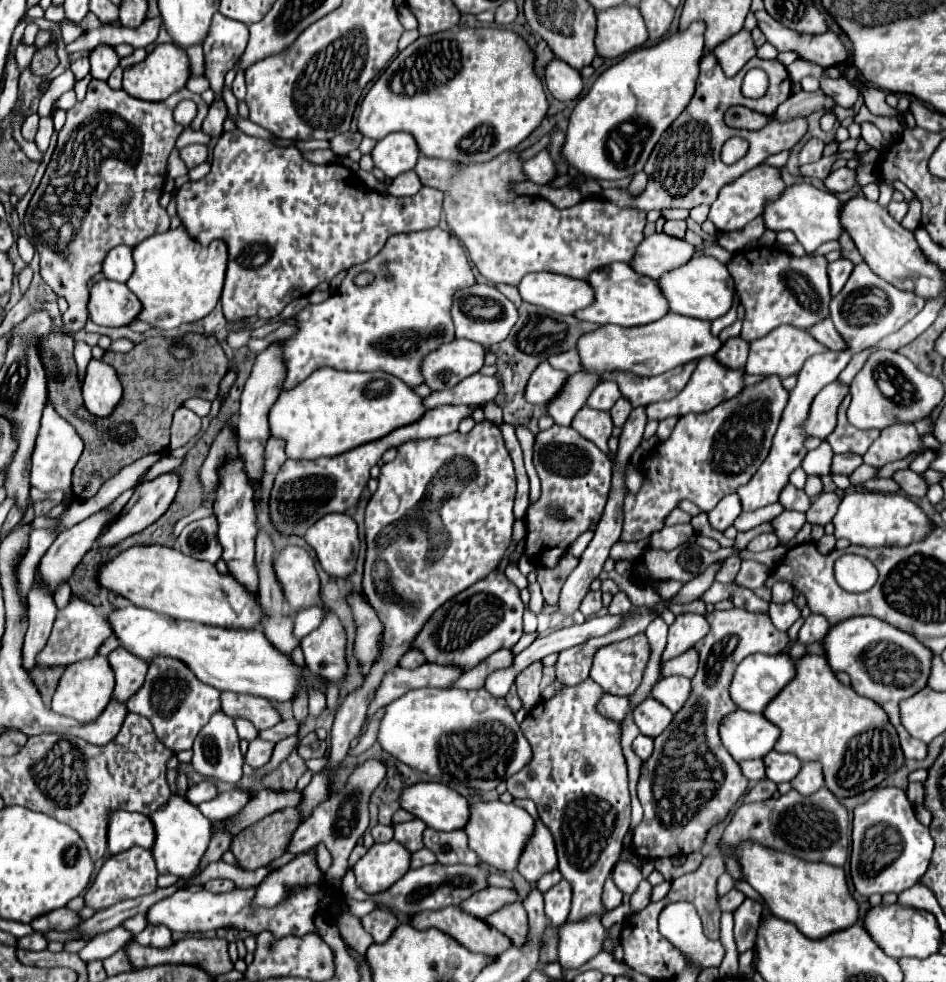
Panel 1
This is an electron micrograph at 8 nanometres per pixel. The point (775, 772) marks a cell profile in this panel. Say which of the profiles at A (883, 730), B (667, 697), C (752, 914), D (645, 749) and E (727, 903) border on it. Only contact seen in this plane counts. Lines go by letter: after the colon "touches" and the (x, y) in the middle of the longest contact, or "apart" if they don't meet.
A: touches (789, 753)
B: apart
C: apart
D: apart
E: apart

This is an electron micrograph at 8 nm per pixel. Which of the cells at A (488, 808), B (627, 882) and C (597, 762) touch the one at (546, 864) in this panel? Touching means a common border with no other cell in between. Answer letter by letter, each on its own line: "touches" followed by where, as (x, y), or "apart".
A: touches (526, 845)
B: apart
C: touches (553, 839)

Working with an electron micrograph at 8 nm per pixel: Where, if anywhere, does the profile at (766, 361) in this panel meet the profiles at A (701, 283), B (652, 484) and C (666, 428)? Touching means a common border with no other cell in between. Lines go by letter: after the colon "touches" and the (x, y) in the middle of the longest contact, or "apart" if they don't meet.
A: apart
B: touches (775, 374)
C: apart

